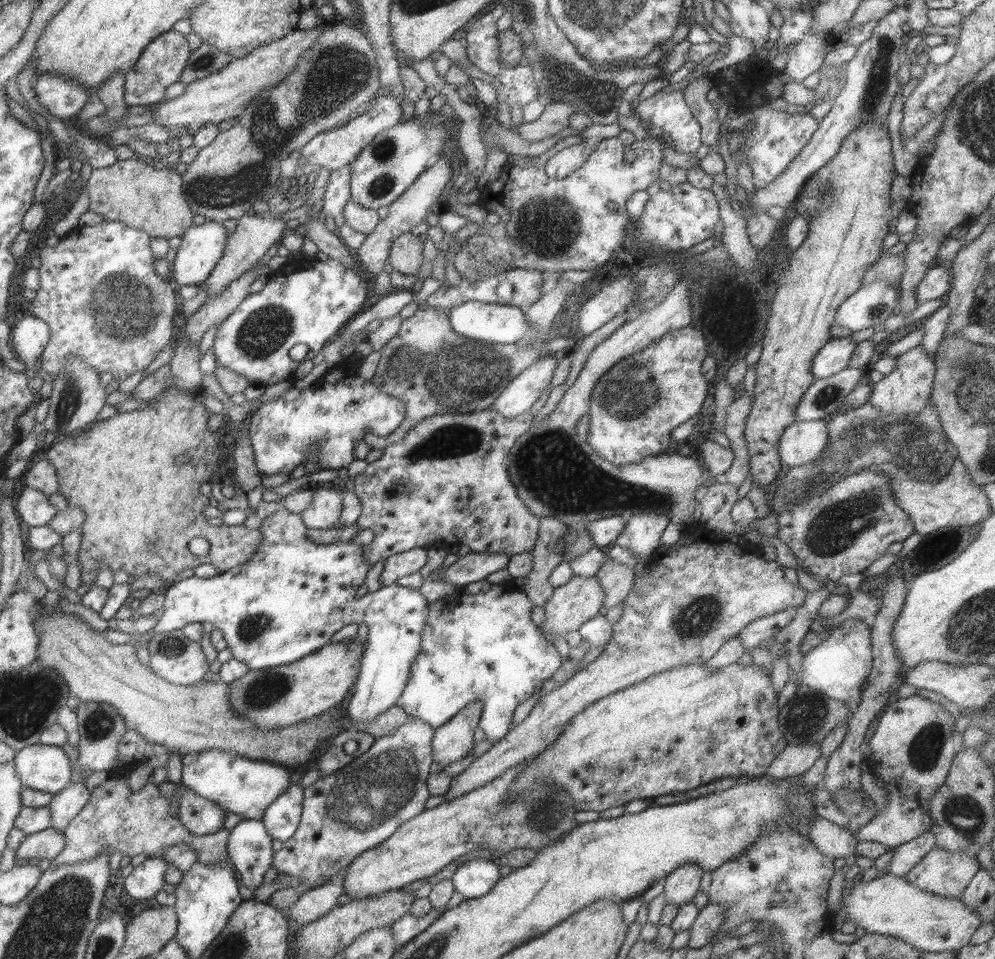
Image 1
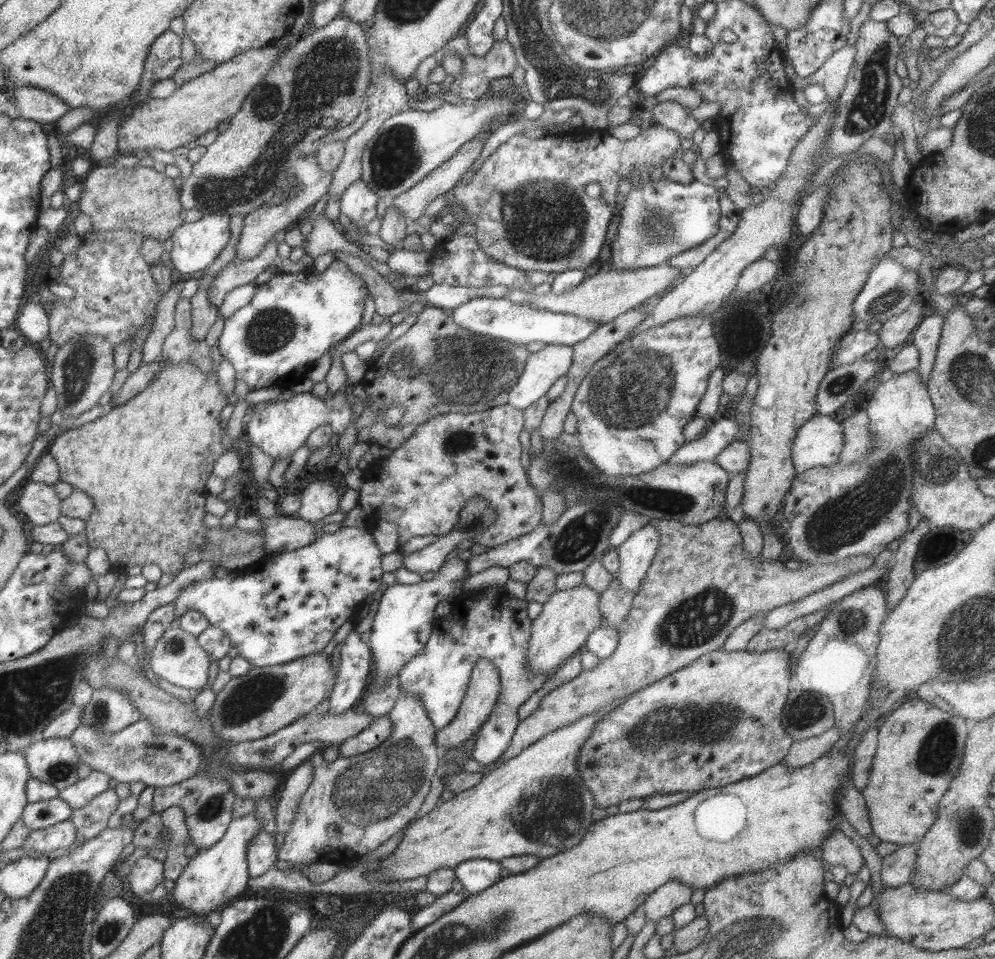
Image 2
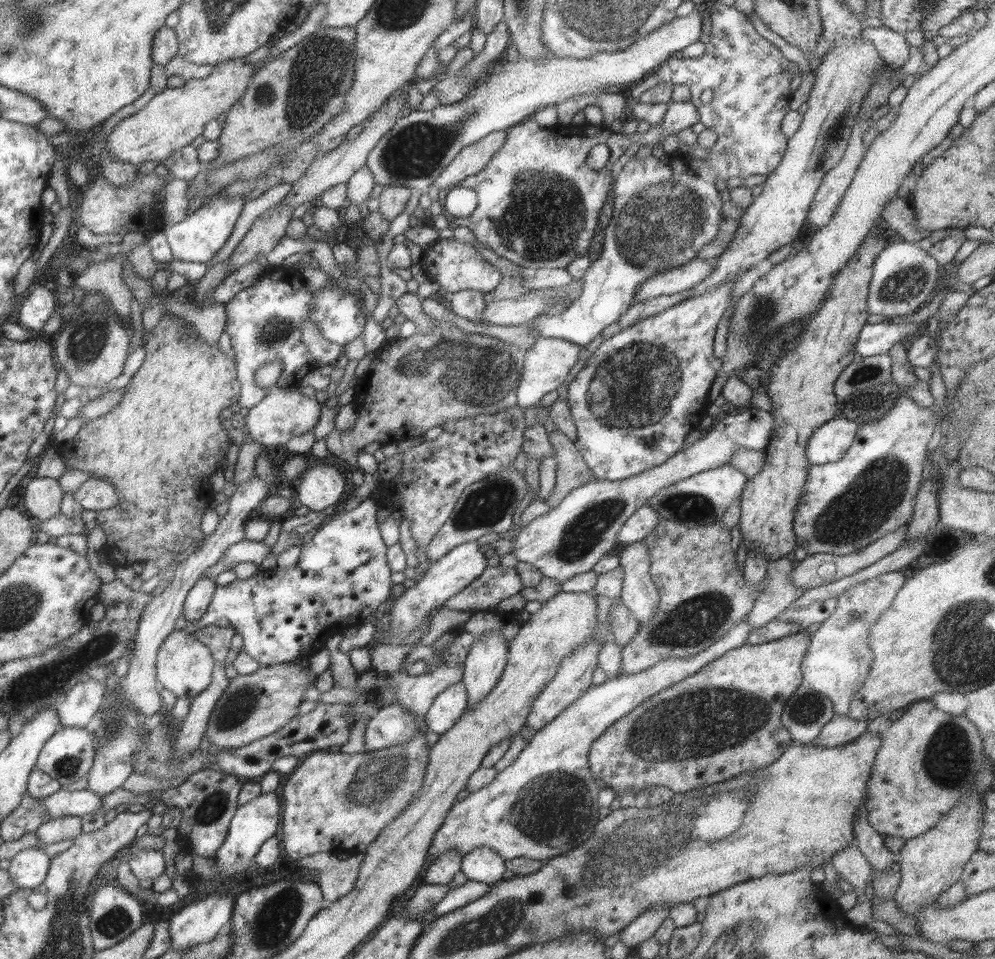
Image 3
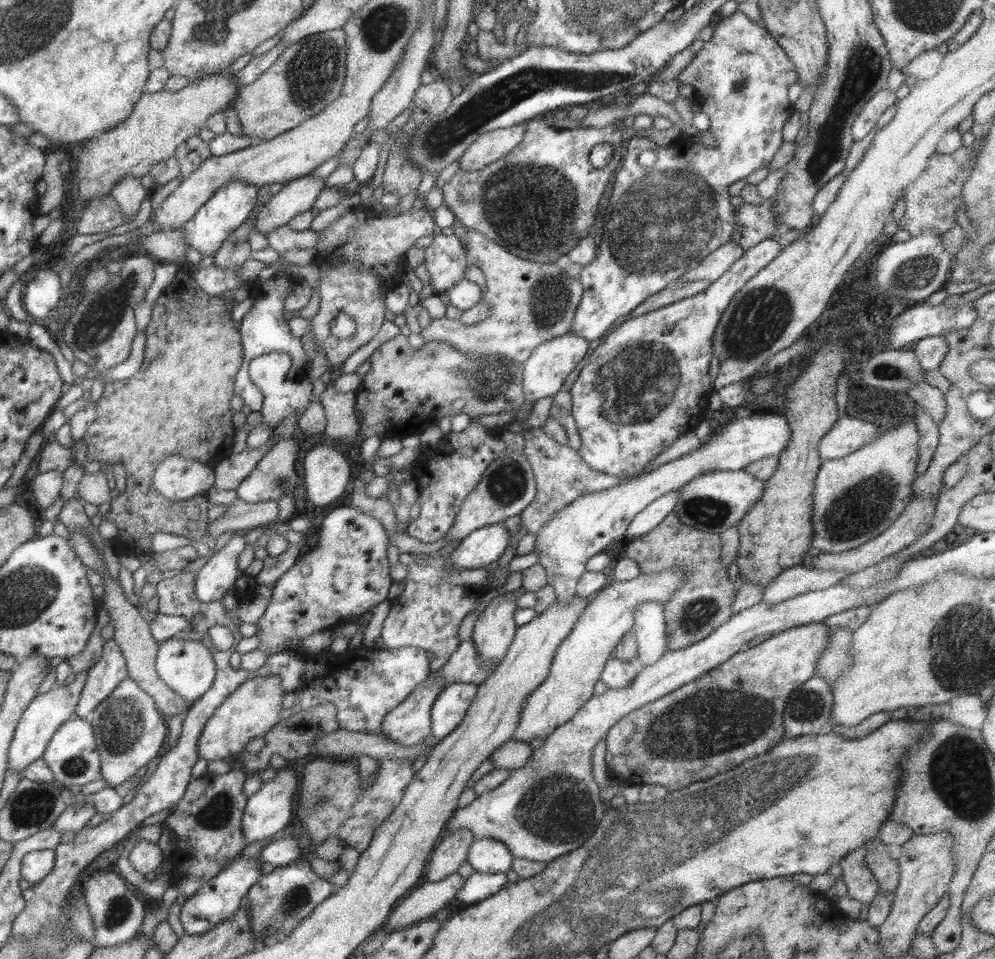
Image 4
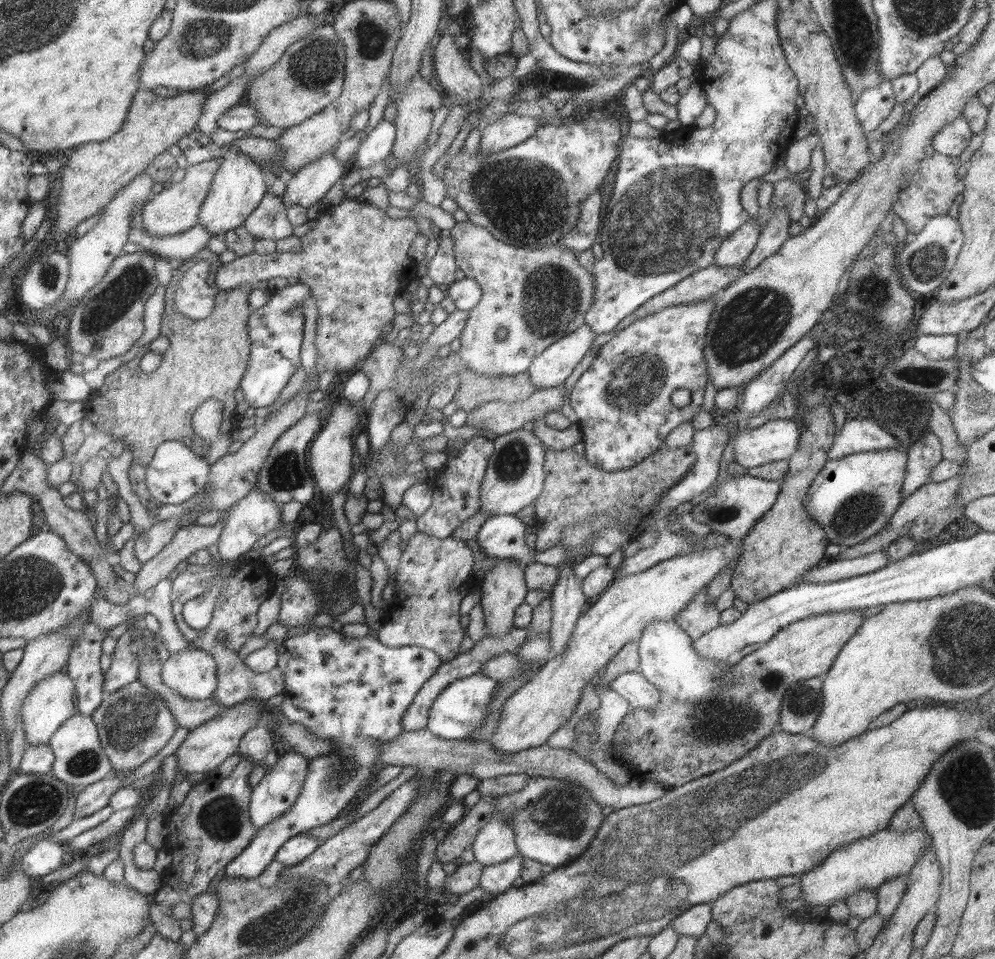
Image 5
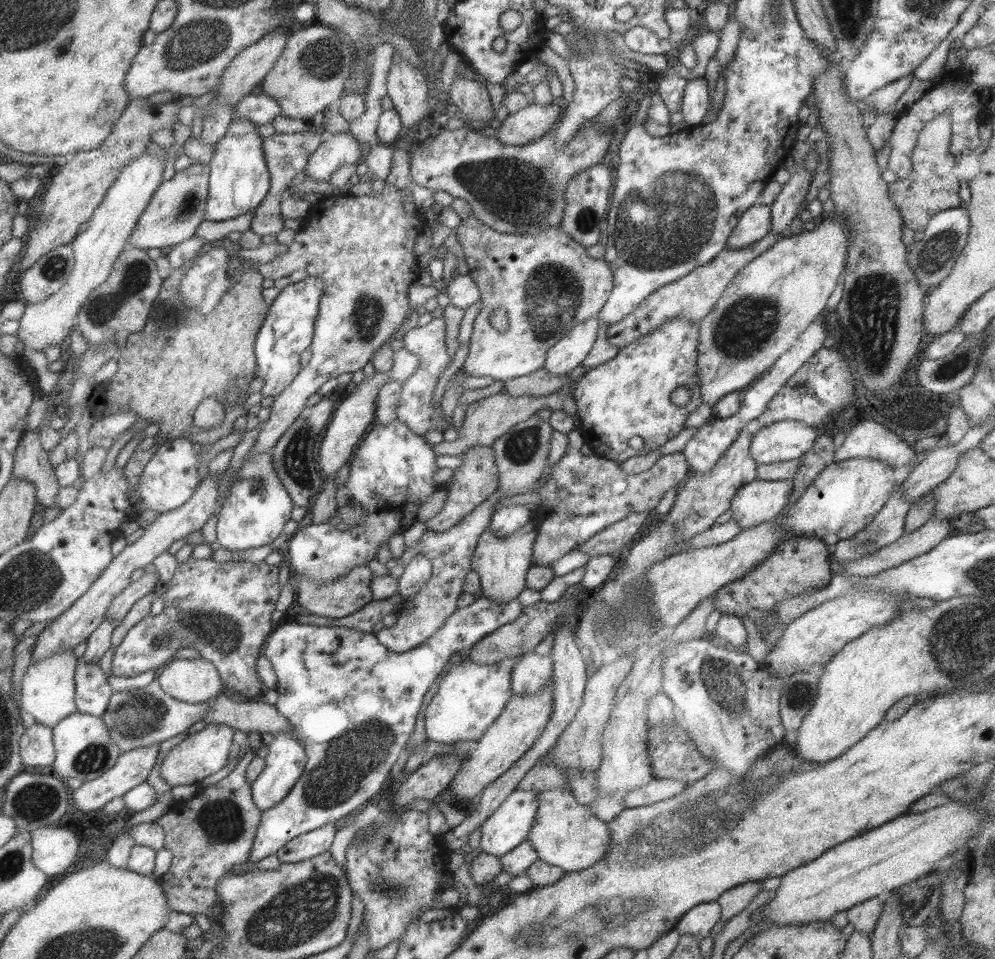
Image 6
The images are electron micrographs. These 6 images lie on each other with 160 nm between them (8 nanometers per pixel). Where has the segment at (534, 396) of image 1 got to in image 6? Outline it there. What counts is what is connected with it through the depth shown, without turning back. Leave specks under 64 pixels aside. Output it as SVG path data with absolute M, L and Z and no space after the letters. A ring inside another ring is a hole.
M597 316L573 326L546 350L542 367L553 376L563 376L580 366L597 338L598 327Z

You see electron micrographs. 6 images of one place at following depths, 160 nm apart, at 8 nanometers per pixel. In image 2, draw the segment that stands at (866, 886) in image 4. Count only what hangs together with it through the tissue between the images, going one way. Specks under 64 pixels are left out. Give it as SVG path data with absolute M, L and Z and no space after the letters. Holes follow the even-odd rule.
M839 829L829 831L821 841L821 857L830 867L841 865L847 873L857 873L864 864L858 846Z

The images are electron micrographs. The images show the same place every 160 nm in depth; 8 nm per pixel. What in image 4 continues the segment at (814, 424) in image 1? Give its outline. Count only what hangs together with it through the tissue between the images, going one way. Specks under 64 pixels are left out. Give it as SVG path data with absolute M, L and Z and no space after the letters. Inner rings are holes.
M843 416L819 439L819 458L821 461L843 458L879 433L869 422Z

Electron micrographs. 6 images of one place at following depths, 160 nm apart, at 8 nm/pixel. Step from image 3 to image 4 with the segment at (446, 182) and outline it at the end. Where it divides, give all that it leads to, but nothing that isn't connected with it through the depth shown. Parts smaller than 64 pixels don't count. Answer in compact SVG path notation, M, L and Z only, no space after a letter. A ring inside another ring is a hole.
M521 123L480 134L458 158L458 170L481 170L495 160L503 158L521 142L526 125L527 123Z

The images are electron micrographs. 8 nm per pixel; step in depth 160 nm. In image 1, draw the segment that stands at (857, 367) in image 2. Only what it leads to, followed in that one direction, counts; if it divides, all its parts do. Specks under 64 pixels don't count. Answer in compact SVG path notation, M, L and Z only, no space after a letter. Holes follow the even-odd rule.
M845 367L827 378L815 379L797 401L793 411L794 420L819 420L825 414L834 414L841 402L862 382L862 375L863 369Z

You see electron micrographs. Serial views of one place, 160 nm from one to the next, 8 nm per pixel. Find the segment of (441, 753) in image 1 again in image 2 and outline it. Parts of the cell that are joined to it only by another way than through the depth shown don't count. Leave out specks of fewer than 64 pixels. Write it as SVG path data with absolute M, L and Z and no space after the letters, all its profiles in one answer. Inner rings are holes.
M477 658L470 672L470 679L466 688L466 693L462 698L461 704L453 717L453 720L441 730L436 730L434 740L440 749L440 752L447 752L449 749L455 749L455 746L461 746L467 739L473 736L473 733L482 726L482 723L493 710L494 704L498 699L498 690L500 689L500 680L498 671L490 664L490 660Z

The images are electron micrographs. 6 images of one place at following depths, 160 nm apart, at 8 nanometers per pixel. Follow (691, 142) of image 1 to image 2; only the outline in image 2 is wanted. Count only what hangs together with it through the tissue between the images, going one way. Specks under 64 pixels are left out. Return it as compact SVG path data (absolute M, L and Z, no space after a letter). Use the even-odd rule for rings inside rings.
M663 101L657 103L652 109L652 121L661 124L679 135L679 138L691 138L693 132L700 124L693 119L682 103Z

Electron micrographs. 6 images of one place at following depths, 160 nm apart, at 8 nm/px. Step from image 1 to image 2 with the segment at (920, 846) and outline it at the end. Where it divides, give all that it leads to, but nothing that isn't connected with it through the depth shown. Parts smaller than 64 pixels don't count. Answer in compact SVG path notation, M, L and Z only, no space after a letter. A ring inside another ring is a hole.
M918 843L898 845L892 854L882 858L880 879L883 886L896 887L909 882L917 849Z

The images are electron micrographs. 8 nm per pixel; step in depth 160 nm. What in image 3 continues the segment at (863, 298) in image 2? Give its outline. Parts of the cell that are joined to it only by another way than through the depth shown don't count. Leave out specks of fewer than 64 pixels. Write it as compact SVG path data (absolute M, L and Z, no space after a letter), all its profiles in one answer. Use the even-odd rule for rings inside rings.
M906 241L890 242L881 250L872 265L872 278L866 299L867 313L883 317L896 317L915 312L929 303L937 279L937 261Z

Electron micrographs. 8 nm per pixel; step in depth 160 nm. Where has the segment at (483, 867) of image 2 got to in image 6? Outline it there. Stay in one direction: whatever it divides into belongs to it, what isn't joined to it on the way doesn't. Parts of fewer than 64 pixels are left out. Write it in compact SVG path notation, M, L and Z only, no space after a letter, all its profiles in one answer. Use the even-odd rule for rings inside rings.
M516 789L479 826L480 850L493 857L504 856L524 841L534 823L539 795Z

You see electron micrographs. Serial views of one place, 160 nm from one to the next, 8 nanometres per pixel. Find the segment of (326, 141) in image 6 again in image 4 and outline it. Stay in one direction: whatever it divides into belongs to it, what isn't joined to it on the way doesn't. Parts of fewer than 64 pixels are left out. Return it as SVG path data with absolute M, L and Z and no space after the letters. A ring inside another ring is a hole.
M305 175L283 184L256 214L252 222L254 230L266 239L272 230L287 224L296 214L310 210L319 191L325 188L323 183L323 180Z

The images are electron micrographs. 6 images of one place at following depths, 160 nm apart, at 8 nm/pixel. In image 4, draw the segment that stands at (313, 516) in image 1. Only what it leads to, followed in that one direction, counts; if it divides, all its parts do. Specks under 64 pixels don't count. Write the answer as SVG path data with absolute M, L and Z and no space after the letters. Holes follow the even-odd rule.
M320 443L305 453L303 482L307 498L313 506L323 508L339 498L351 478L345 455L335 447Z

